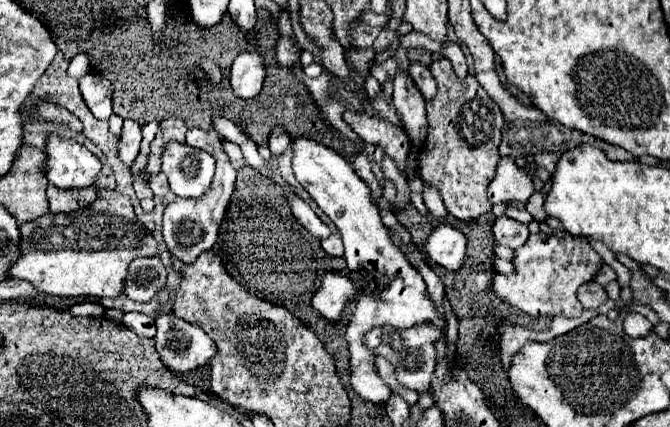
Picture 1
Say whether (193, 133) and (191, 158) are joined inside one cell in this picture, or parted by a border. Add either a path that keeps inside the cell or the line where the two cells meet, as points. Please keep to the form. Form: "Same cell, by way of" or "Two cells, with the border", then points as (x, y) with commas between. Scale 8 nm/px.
Two cells, with the border (177, 197), (187, 199), (204, 197), (204, 194), (210, 189), (215, 176), (215, 158), (205, 150), (192, 148), (192, 146), (186, 143)

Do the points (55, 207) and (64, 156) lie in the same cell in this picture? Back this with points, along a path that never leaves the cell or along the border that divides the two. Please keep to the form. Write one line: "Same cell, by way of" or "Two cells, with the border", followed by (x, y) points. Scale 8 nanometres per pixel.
Two cells, with the border (49, 183), (53, 184), (54, 186), (57, 186), (58, 188), (63, 189), (85, 188), (96, 184)

